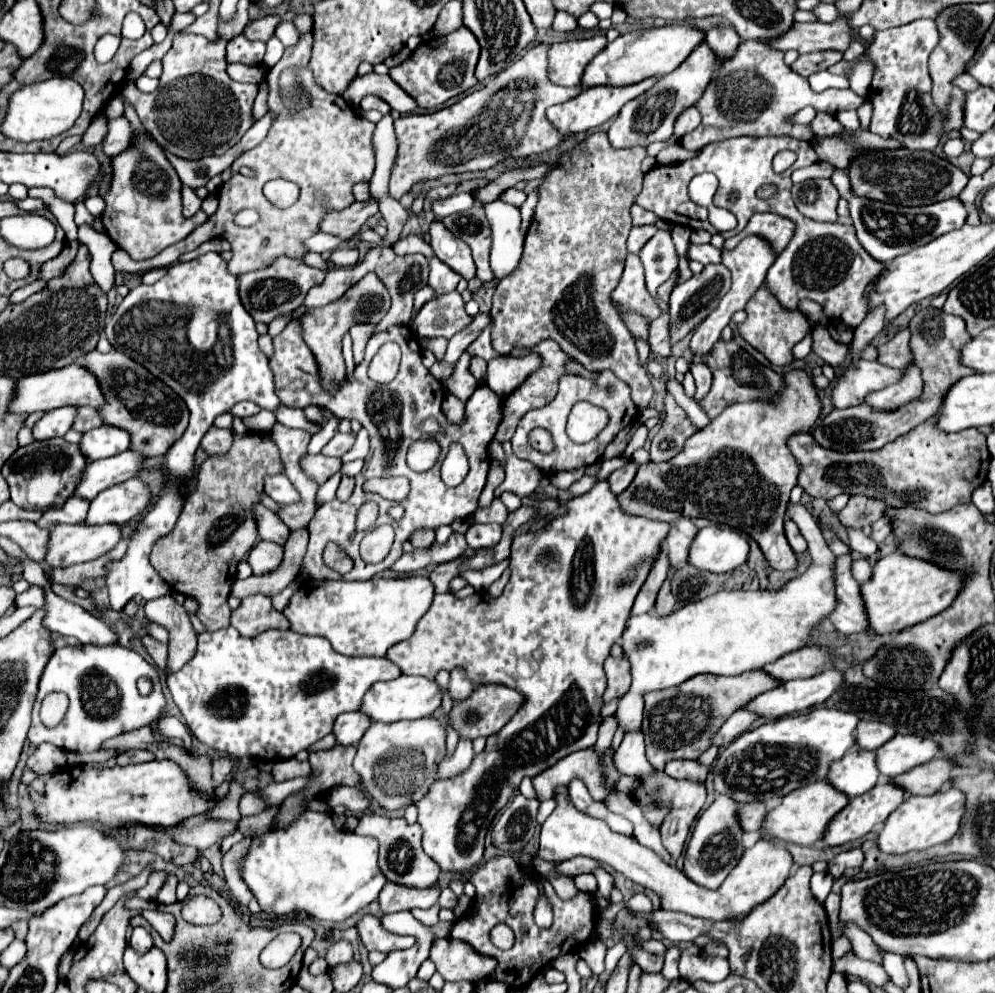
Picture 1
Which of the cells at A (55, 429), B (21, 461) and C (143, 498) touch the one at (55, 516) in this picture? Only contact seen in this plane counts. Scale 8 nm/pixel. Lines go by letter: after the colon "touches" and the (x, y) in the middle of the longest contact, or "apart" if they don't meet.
A: apart
B: touches (59, 506)
C: touches (86, 511)

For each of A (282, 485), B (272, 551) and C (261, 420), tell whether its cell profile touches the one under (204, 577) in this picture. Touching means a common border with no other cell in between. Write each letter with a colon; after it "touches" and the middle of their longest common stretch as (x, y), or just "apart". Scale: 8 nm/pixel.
A: touches (267, 476)
B: touches (251, 548)
C: touches (259, 431)

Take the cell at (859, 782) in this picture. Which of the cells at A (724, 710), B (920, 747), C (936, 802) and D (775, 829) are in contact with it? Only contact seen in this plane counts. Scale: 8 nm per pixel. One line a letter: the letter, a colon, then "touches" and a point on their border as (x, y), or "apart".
A: apart
B: touches (877, 765)
C: apart
D: touches (837, 789)

